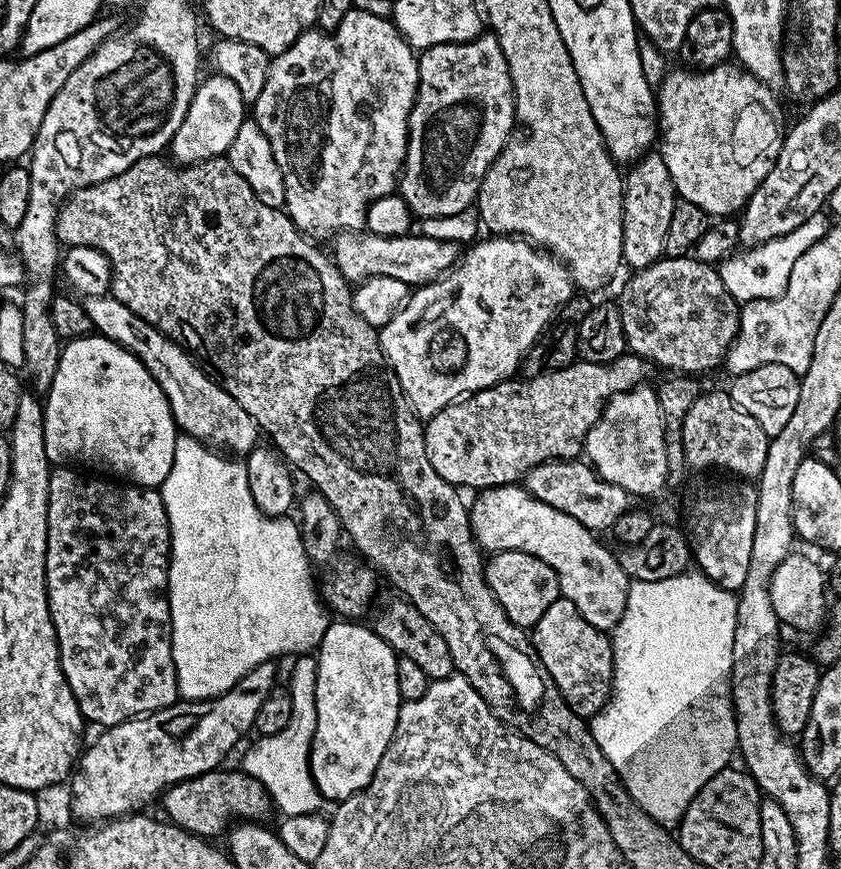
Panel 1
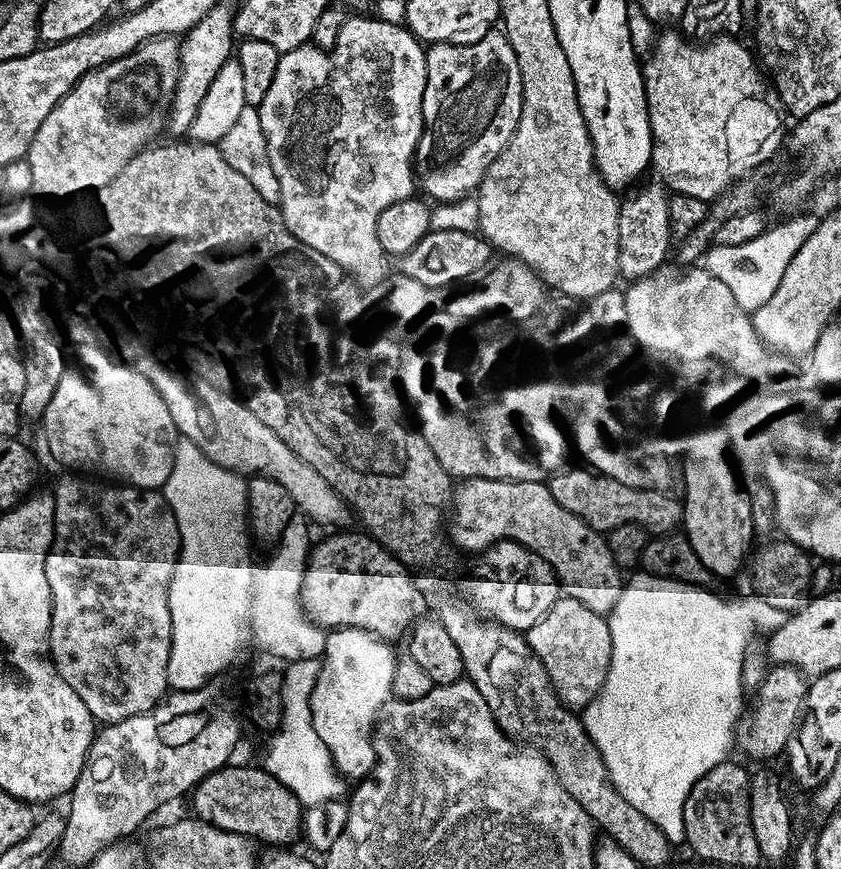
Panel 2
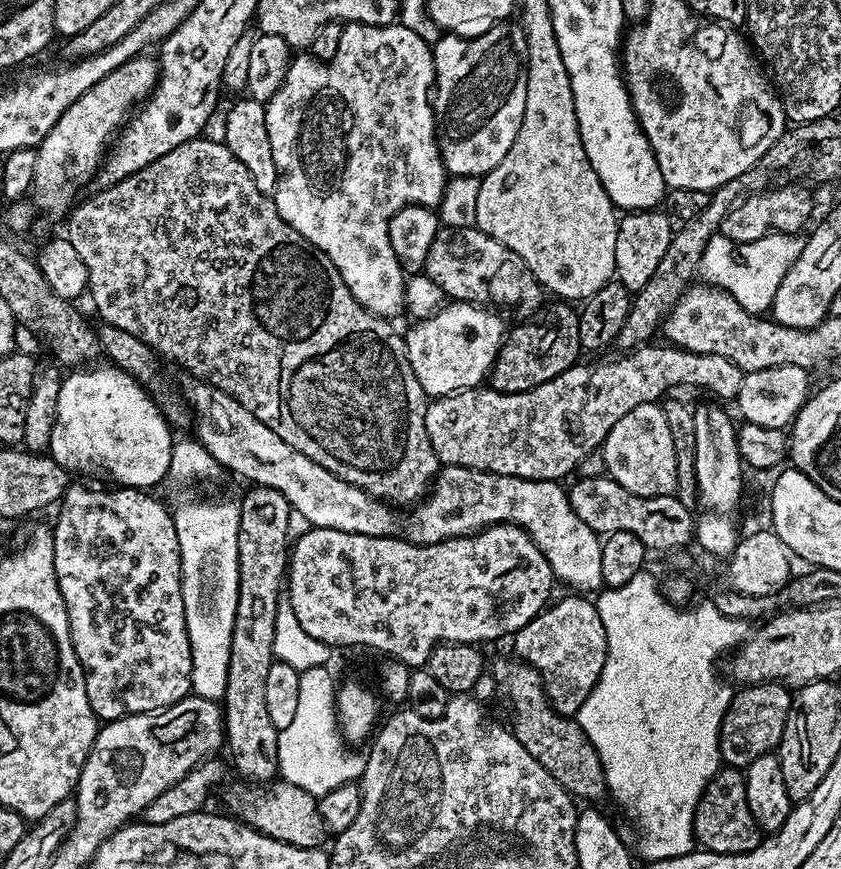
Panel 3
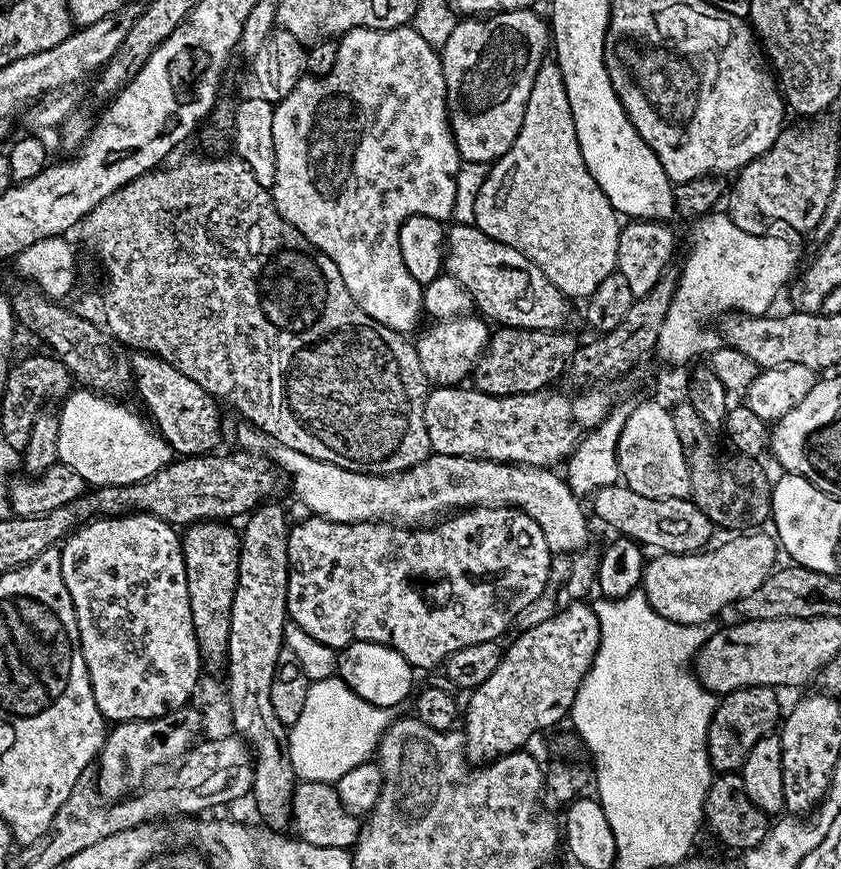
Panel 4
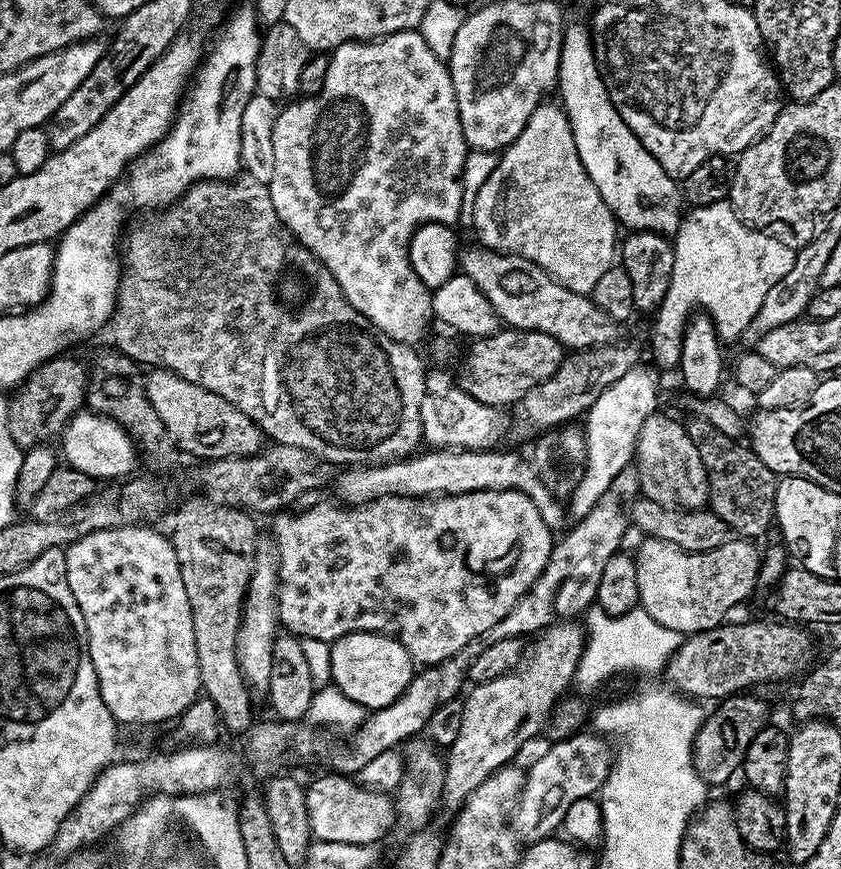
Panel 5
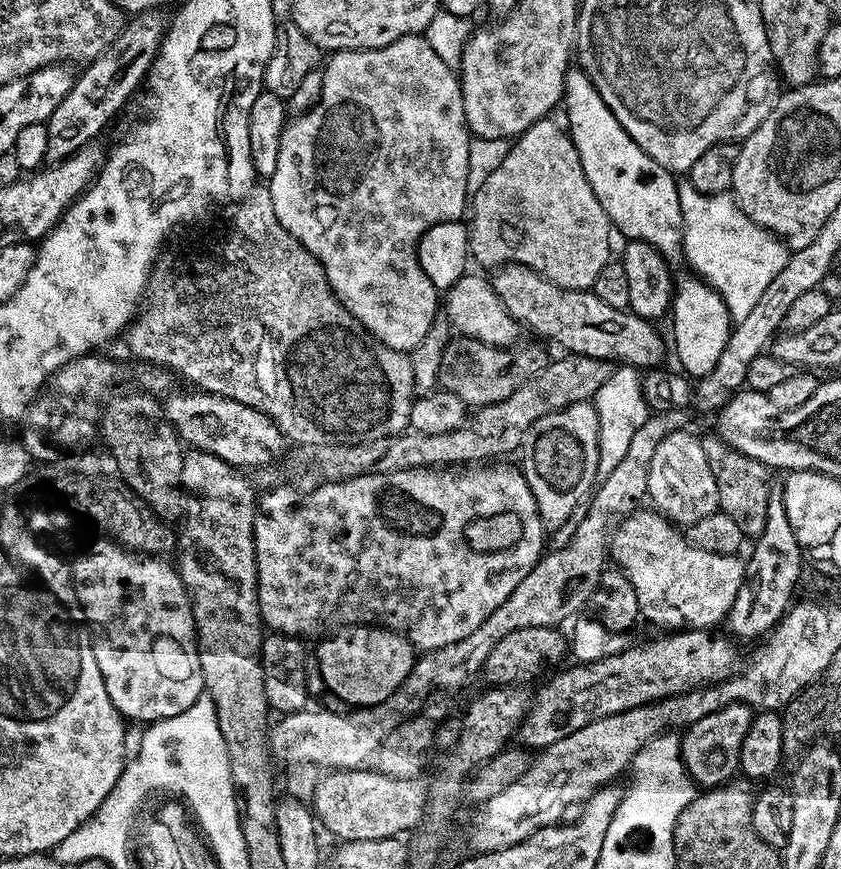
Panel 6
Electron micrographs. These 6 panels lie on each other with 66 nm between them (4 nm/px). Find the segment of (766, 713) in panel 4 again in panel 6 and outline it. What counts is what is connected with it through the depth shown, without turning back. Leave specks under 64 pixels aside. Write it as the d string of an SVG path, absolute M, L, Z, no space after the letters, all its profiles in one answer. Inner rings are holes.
M727 704L706 718L687 725L680 736L680 757L692 783L701 789L719 788L737 775L742 754L742 742L752 725L754 709L749 704Z

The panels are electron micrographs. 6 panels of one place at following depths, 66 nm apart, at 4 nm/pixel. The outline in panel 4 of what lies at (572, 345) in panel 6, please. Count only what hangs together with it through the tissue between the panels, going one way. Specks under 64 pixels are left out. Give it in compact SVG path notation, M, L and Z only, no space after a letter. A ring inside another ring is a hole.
M453 223L451 227L446 232L443 271L462 284L489 321L497 320L495 323L505 328L551 332L569 327L573 301L526 254L490 238L475 224Z

